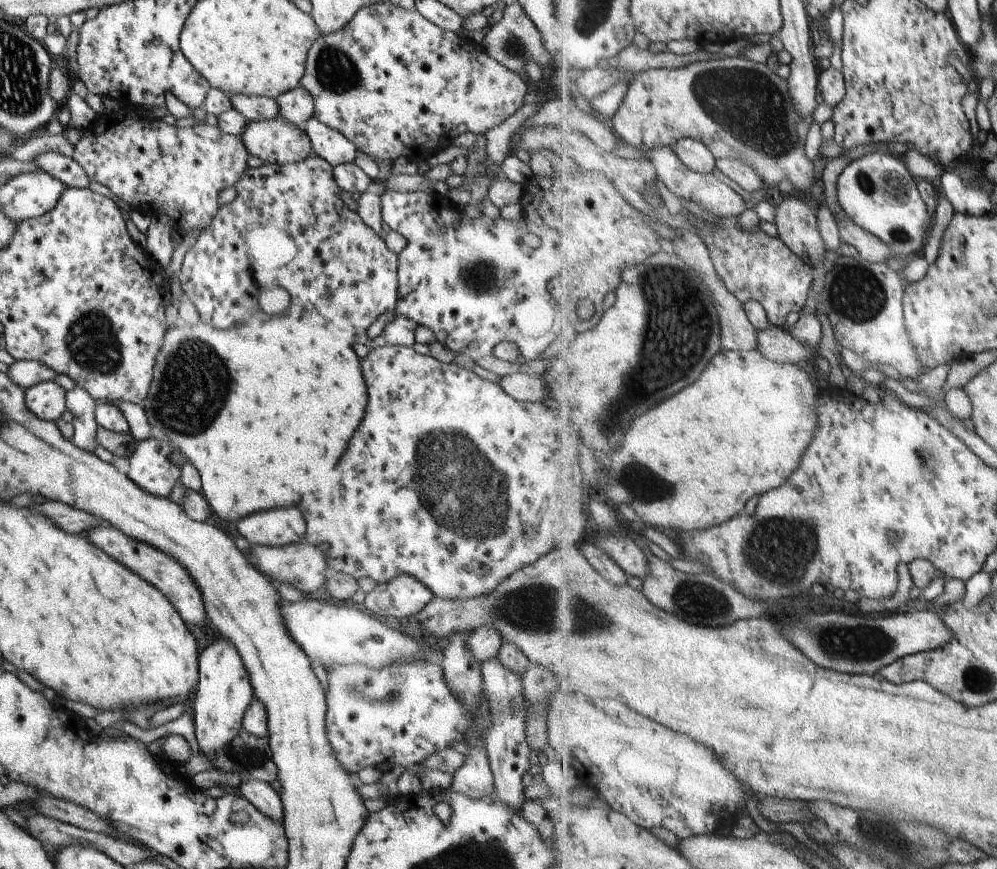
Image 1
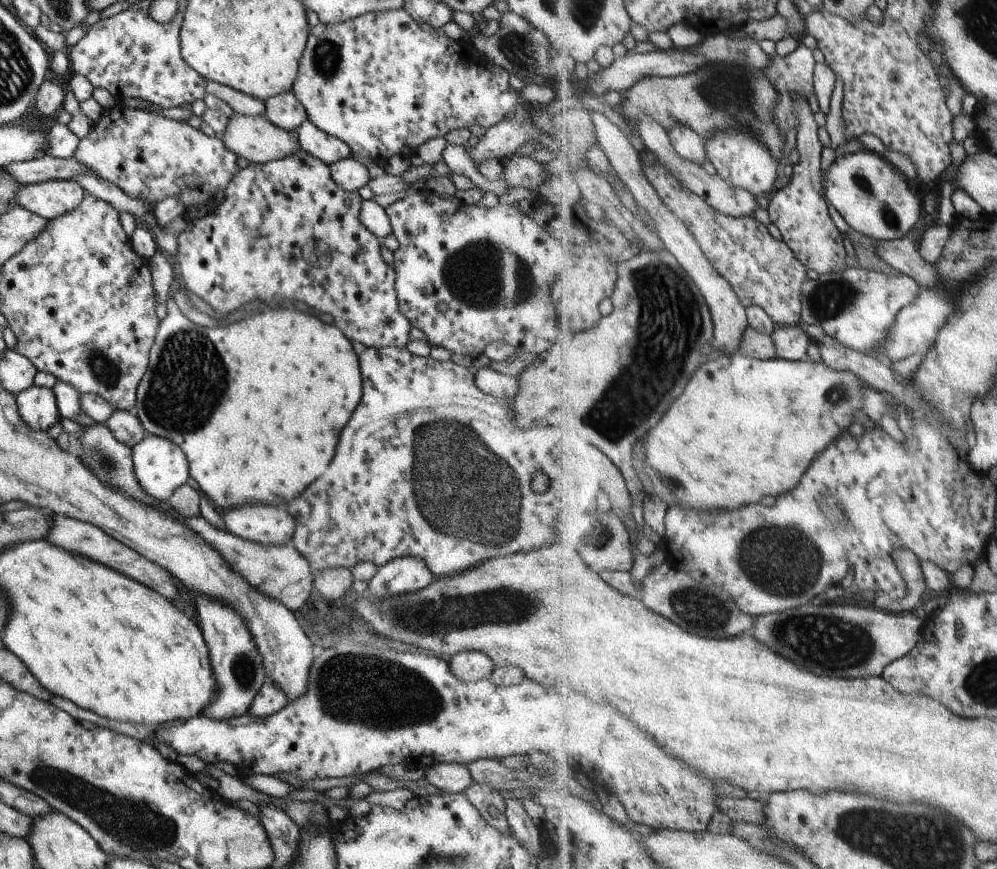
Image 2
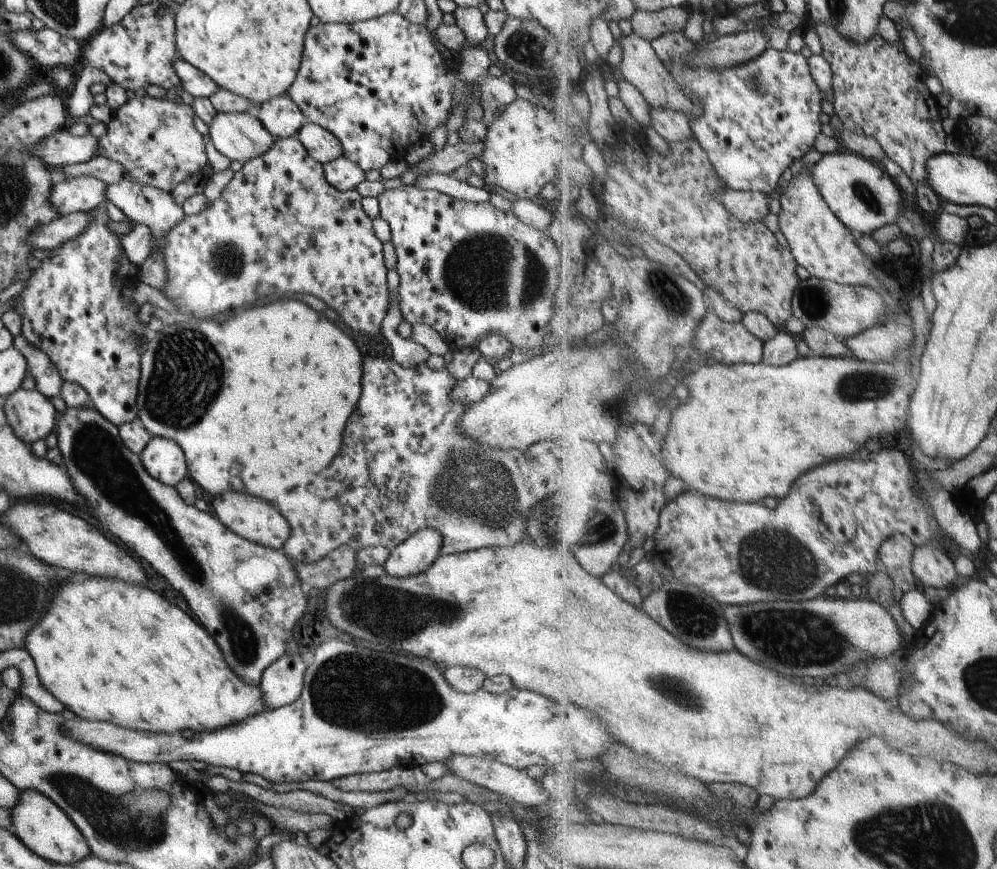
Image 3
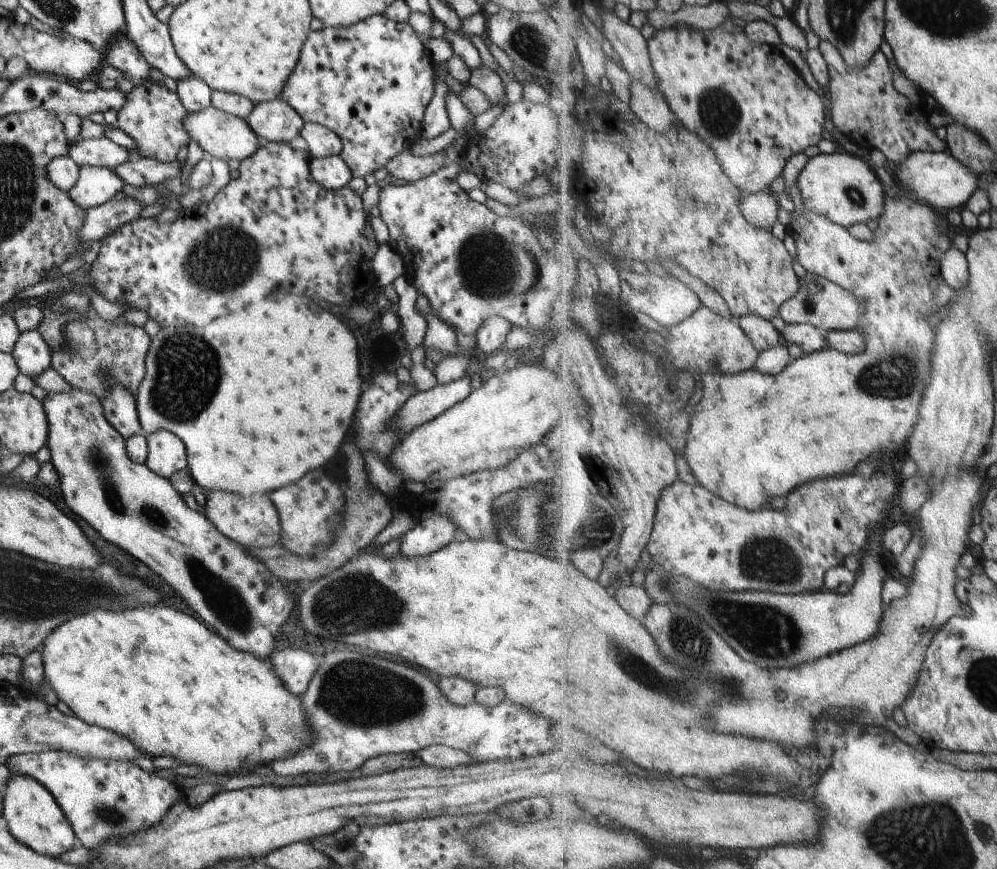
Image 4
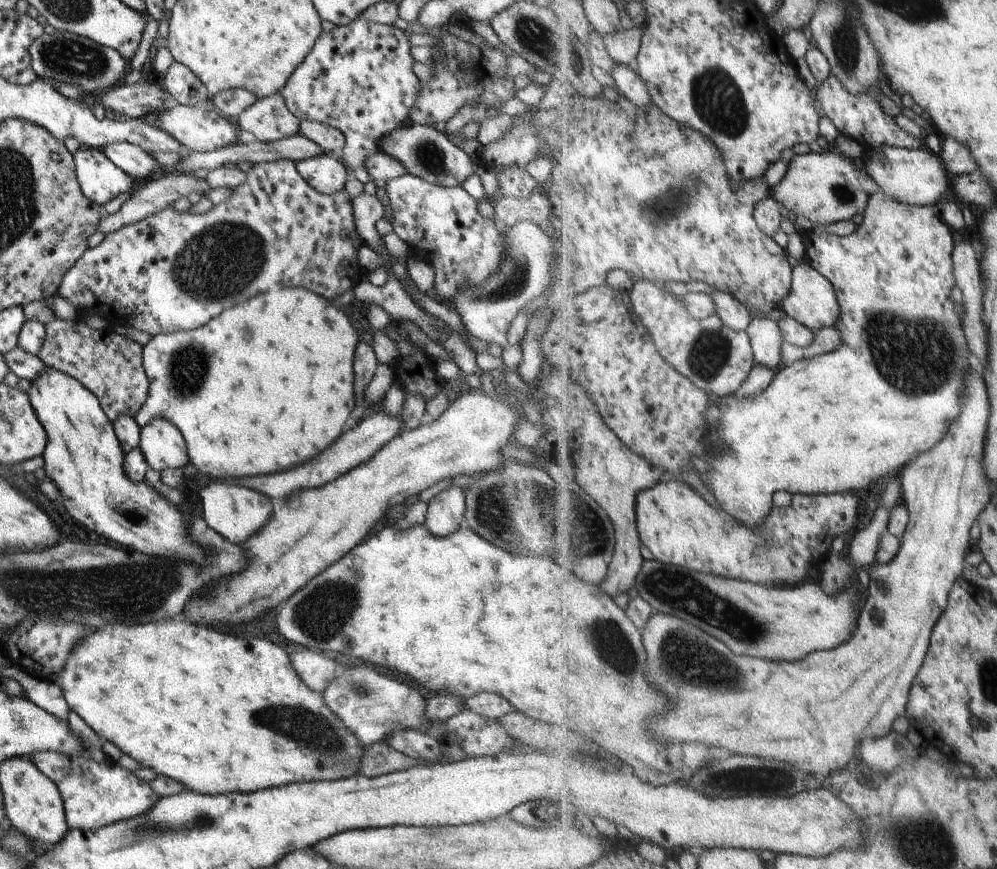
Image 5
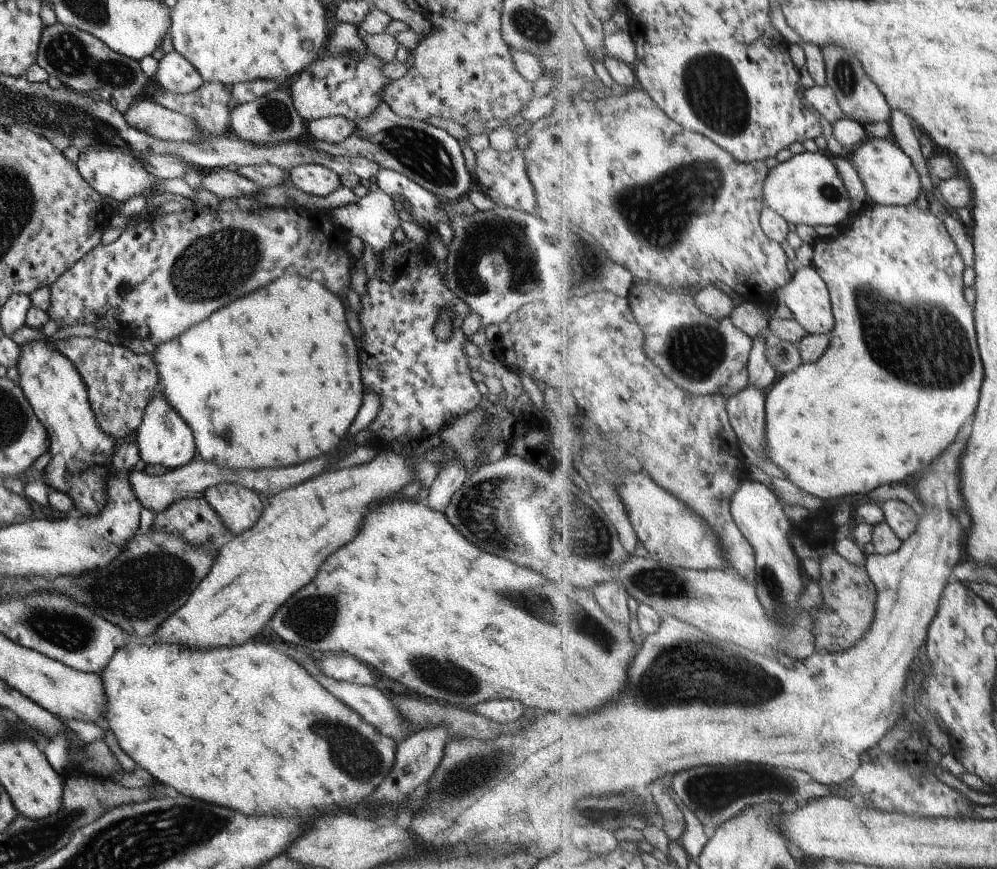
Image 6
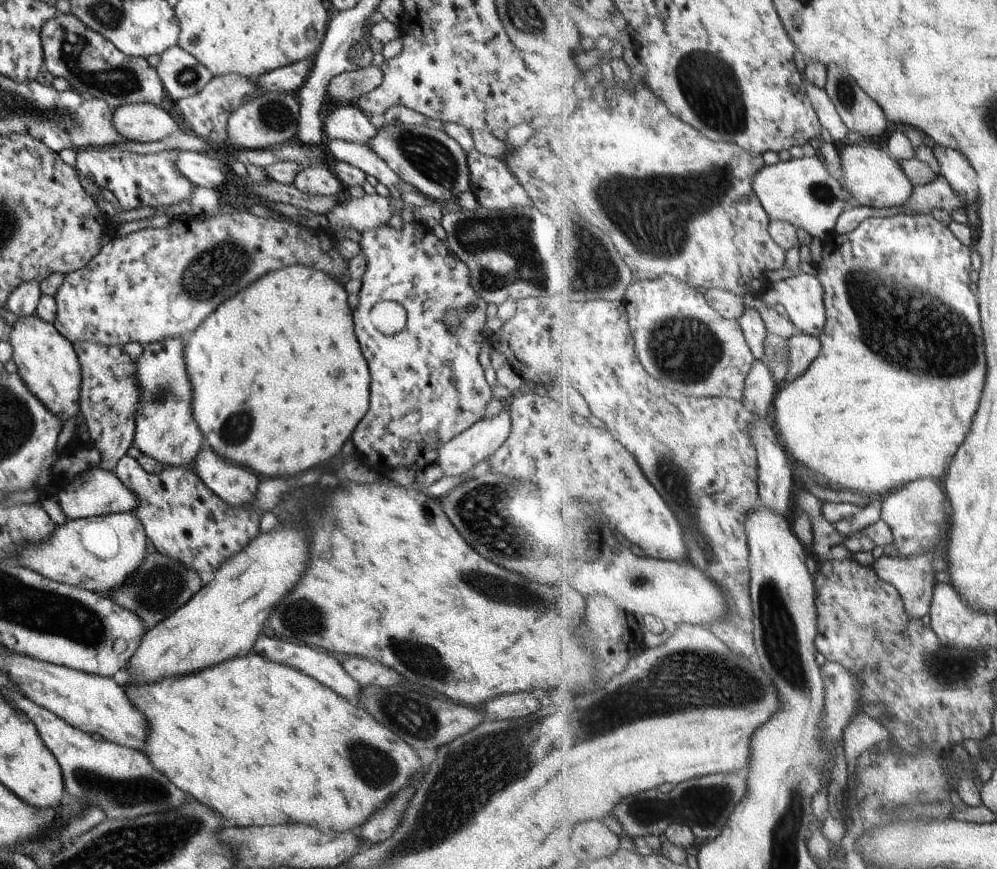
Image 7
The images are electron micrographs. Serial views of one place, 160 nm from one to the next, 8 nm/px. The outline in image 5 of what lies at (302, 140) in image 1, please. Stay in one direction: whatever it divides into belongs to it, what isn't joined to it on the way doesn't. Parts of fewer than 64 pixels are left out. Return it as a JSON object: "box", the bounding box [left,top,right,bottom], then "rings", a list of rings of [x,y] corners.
{"box":[156,104,235,153],"rings":[[[209,104],[206,106],[177,105],[170,110],[163,109],[156,114],[156,126],[175,139],[187,152],[208,153],[234,144],[235,132],[227,119],[215,114]]]}

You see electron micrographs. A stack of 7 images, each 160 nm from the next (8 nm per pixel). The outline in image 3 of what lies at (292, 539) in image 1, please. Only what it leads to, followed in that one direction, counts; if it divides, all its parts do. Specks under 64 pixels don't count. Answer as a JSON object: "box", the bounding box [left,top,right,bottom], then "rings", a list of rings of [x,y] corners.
{"box":[210,491,289,551],"rings":[[[227,491],[214,496],[210,506],[211,514],[225,528],[249,542],[279,551],[289,536],[288,522],[281,516],[277,508],[273,508],[267,501],[263,502],[257,497]]]}

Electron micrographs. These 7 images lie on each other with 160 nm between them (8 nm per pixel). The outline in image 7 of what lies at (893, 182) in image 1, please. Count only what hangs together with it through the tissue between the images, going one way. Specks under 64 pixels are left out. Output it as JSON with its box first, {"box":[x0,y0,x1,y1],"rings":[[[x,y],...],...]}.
{"box":[753,156,849,239],"rings":[[[820,156],[790,158],[785,162],[778,161],[776,165],[767,165],[756,174],[753,184],[772,222],[790,222],[821,239],[835,232],[849,193]]]}

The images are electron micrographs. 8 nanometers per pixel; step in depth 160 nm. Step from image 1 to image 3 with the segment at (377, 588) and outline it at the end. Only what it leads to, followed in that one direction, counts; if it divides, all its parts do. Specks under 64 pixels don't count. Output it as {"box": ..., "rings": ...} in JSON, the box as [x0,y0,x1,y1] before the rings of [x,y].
{"box":[382,529,442,576],"rings":[[[419,529],[390,550],[382,567],[389,576],[416,575],[423,572],[440,554],[441,545],[442,536],[438,530]]]}

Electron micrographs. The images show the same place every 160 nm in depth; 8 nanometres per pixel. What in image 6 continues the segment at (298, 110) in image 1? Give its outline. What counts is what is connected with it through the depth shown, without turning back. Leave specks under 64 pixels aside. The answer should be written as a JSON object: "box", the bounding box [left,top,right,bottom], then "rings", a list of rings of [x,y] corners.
{"box":[229,87,305,145],"rings":[[[285,87],[267,92],[246,103],[239,103],[230,110],[229,122],[232,133],[242,141],[254,145],[274,145],[285,141],[296,141],[305,131],[305,122],[293,108],[290,94]]]}

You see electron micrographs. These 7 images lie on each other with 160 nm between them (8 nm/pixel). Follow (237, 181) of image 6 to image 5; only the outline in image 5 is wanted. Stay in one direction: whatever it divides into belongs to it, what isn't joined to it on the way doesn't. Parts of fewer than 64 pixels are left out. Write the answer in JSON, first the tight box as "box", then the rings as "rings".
{"box":[96,171,211,234],"rings":[[[167,171],[165,176],[161,176],[161,178],[155,178],[155,180],[145,183],[139,182],[137,192],[124,202],[121,208],[119,208],[119,211],[111,215],[103,212],[103,216],[100,219],[96,230],[103,232],[104,234],[108,234],[113,232],[115,229],[128,224],[133,224],[135,221],[141,220],[146,216],[163,210],[163,208],[170,206],[174,200],[181,196],[187,197],[191,192],[196,192],[201,196],[207,195],[209,190],[211,190],[210,184],[204,178],[196,178],[192,173],[185,174],[178,173],[177,171]]]}

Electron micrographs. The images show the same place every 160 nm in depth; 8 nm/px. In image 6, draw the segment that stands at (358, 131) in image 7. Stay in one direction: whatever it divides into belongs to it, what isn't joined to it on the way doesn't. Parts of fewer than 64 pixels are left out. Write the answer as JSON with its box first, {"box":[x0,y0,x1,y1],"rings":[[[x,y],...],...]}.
{"box":[305,115,357,143],"rings":[[[333,115],[306,122],[305,131],[317,141],[340,143],[354,132],[357,125],[344,116]]]}

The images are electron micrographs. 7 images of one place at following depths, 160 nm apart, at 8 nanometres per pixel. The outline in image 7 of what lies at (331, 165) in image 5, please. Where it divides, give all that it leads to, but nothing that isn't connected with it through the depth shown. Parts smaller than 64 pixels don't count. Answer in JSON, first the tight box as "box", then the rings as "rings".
{"box":[292,166,344,196],"rings":[[[307,166],[293,179],[292,185],[313,196],[342,196],[344,189],[328,166]]]}

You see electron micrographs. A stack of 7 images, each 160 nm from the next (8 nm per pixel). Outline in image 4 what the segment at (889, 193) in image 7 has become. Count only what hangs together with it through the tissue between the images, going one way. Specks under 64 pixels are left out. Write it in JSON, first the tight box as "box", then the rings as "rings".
{"box":[895,152,981,210],"rings":[[[912,152],[901,164],[898,176],[895,178],[911,194],[918,199],[935,208],[945,210],[961,210],[971,198],[971,194],[979,188],[981,178],[967,168],[961,161],[958,161],[950,152]]]}

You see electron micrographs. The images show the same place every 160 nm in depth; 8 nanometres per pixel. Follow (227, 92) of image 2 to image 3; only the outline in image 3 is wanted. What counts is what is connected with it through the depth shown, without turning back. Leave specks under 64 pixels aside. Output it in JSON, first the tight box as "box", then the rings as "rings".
{"box":[172,56,218,97],"rings":[[[179,56],[172,60],[174,75],[179,79],[180,86],[193,97],[211,96],[218,88],[203,72],[192,67]]]}

